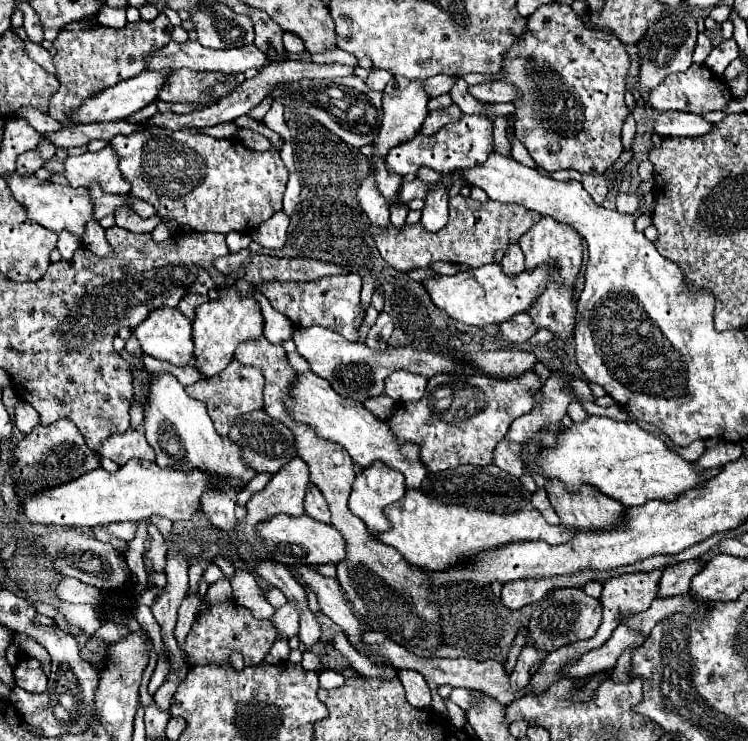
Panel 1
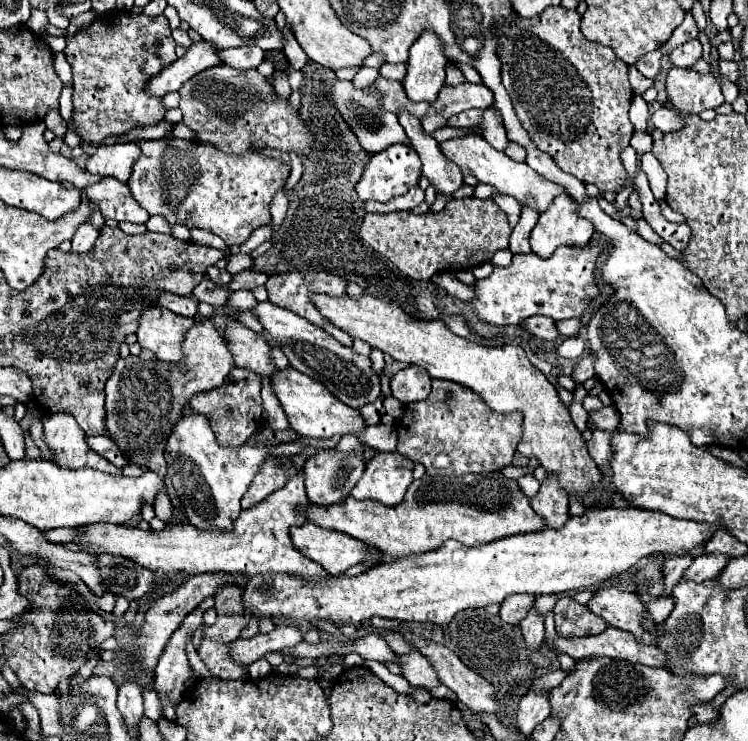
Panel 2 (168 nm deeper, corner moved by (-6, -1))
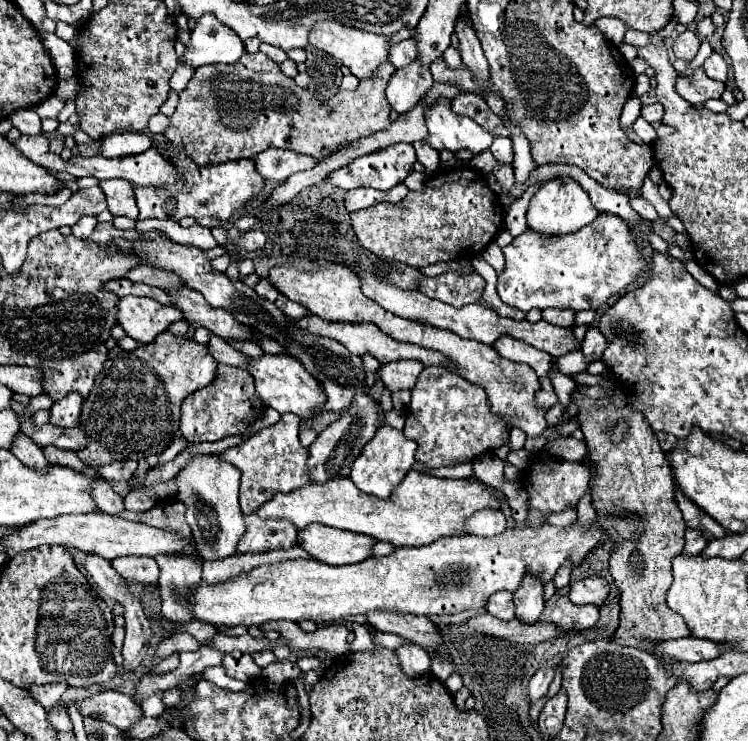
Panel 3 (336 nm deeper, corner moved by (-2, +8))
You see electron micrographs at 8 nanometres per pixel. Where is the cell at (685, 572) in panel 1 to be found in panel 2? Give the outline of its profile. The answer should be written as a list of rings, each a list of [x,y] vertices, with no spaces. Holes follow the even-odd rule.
[[[709,553],[709,555],[699,555],[693,561],[693,567],[687,569],[687,573],[683,575],[685,579],[693,579],[697,583],[707,581],[711,577],[717,577],[723,567],[727,567],[731,555],[721,555],[721,553]]]

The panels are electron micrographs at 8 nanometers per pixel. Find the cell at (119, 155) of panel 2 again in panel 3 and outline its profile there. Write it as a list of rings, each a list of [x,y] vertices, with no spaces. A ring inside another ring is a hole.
[[[117,132],[105,136],[99,144],[99,154],[105,158],[123,158],[129,154],[141,154],[153,146],[151,138],[141,132]]]

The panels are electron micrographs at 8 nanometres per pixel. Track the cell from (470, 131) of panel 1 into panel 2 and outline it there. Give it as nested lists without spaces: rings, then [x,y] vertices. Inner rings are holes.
[[[407,145],[387,147],[385,151],[371,155],[371,159],[365,165],[365,171],[361,175],[361,181],[355,185],[355,191],[363,201],[373,199],[373,201],[385,203],[397,195],[405,195],[407,189],[418,184],[419,177],[422,176],[421,166],[420,158],[413,151],[413,147],[407,147]]]

